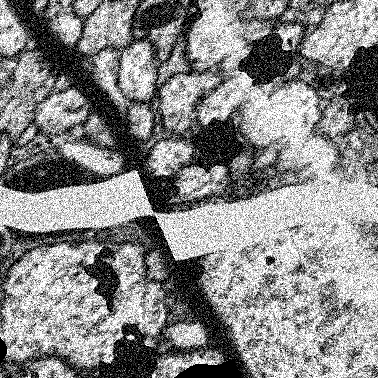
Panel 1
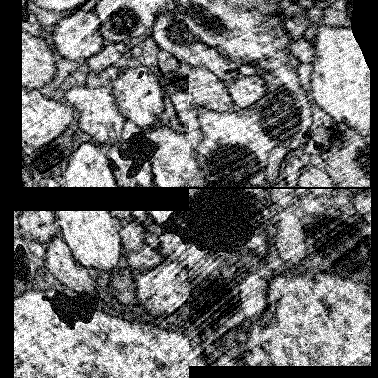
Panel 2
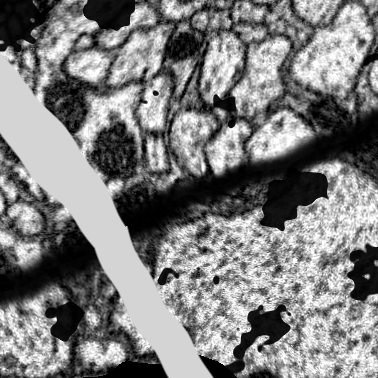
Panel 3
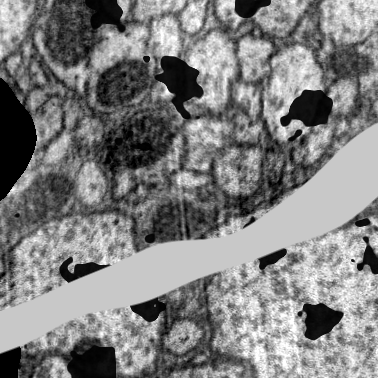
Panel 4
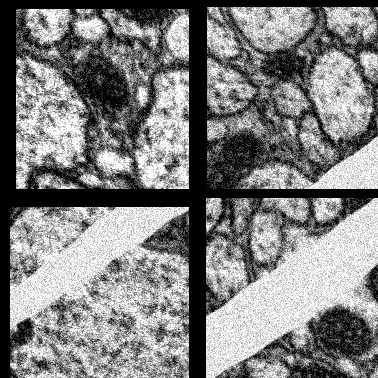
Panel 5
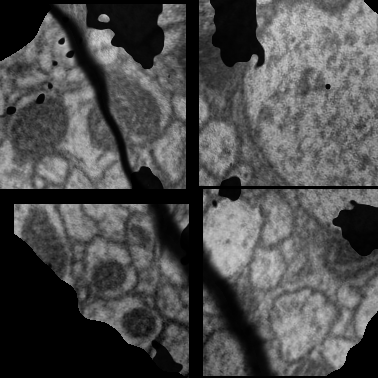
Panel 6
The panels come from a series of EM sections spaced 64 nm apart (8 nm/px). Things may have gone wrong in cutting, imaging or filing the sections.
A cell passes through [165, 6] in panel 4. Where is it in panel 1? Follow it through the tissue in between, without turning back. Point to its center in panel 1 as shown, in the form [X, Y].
[110, 23]

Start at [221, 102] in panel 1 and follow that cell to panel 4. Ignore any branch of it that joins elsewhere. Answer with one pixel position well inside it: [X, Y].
[252, 53]

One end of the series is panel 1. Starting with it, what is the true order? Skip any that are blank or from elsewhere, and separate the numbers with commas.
1, 3, 2, 6, 5, 4

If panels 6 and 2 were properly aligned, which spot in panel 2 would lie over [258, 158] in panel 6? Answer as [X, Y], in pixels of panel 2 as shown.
[126, 314]

